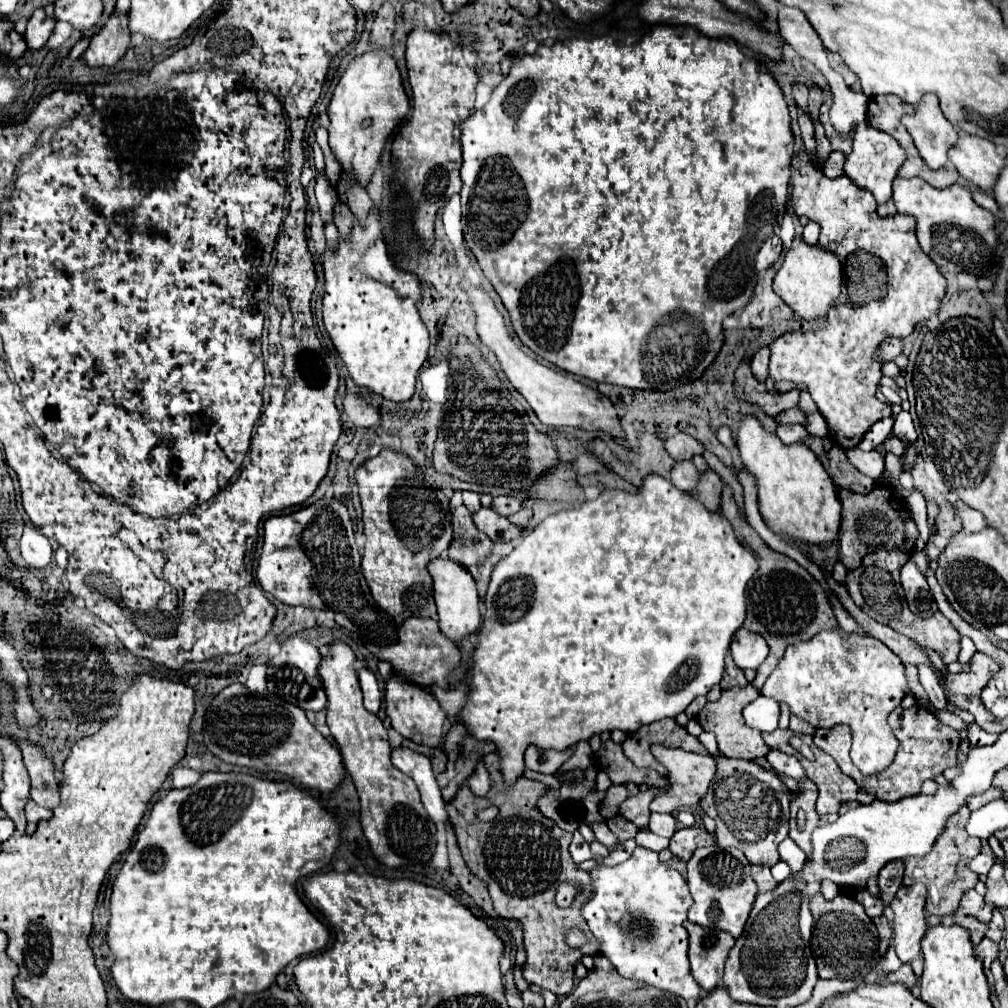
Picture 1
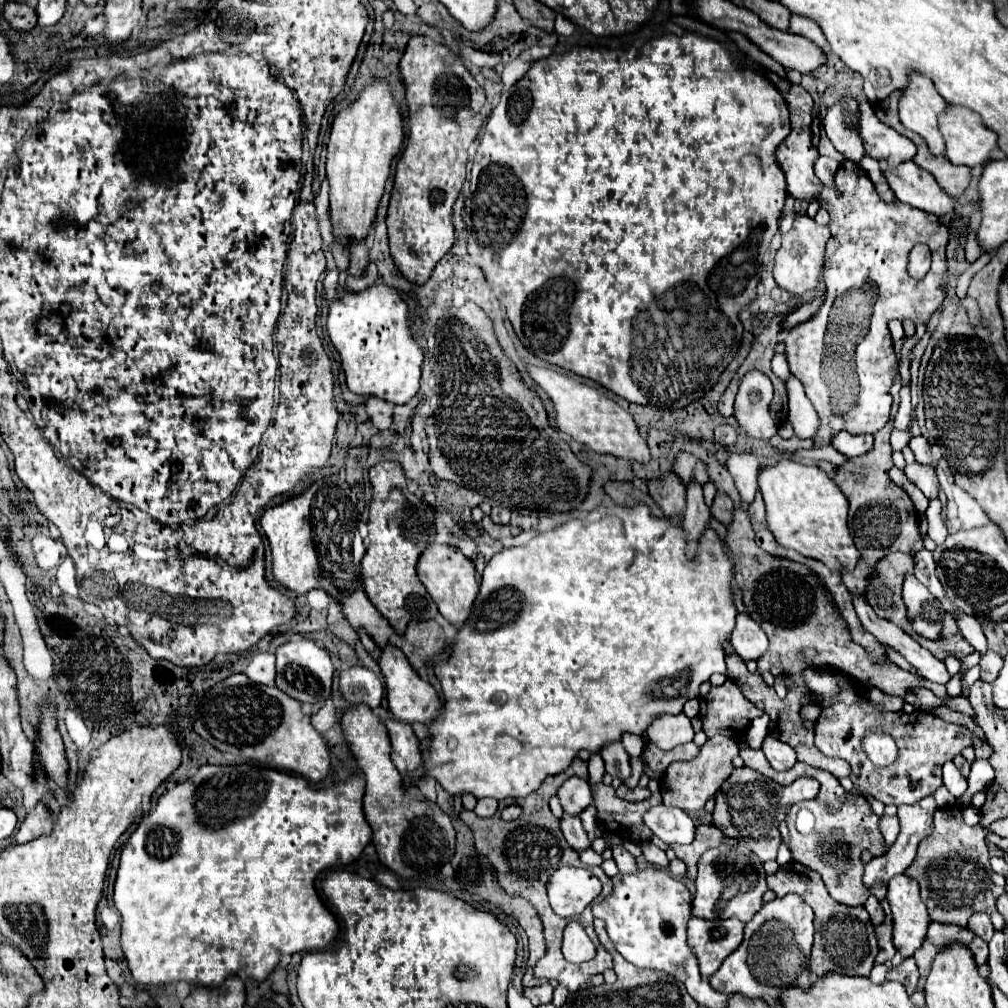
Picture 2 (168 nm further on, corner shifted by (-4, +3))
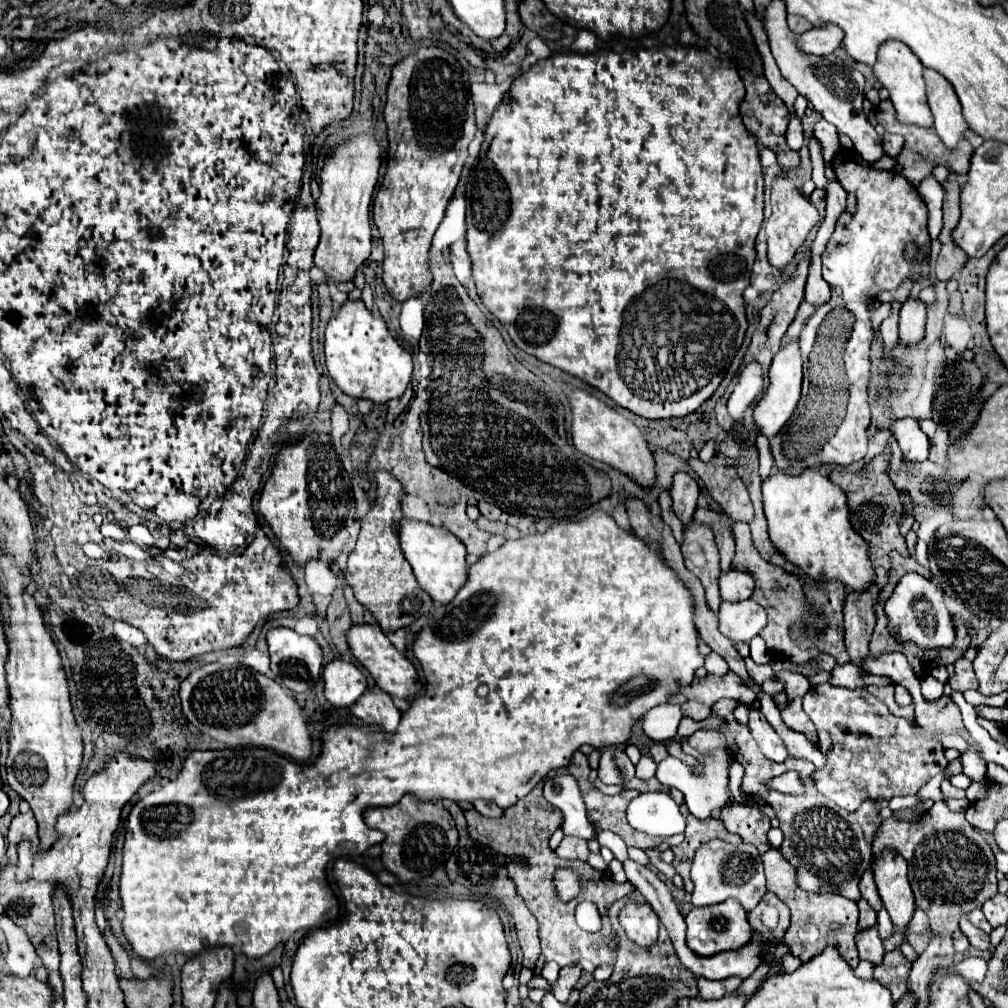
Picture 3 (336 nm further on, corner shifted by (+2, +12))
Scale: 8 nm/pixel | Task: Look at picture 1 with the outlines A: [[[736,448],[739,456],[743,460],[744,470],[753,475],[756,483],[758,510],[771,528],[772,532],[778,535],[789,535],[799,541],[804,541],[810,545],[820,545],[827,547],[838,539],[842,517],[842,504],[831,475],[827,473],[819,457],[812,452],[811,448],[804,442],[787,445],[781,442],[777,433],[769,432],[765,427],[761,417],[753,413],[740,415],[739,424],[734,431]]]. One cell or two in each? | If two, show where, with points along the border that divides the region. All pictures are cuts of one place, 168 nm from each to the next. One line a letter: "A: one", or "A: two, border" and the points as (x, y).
A: one

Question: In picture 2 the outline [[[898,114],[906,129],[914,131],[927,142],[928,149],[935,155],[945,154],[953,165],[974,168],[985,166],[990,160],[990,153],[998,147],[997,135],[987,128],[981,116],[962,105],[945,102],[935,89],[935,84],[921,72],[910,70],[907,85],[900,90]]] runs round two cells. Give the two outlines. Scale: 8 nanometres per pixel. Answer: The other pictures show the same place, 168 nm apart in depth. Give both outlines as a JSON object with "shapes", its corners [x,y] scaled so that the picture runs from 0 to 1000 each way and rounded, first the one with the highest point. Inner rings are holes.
{"shapes":[[[[903,69],[901,71],[900,84],[896,85],[893,91],[891,113],[896,125],[916,136],[924,152],[928,154],[937,153],[938,144],[934,129],[931,126],[931,114],[938,109],[938,101],[928,88],[926,80],[920,77],[920,75],[916,75],[914,71]]],[[[938,101],[938,109],[931,114],[931,126],[938,139],[937,153],[945,164],[955,164],[959,167],[966,167],[968,164],[977,165],[982,159],[983,150],[990,146],[989,134],[975,123],[973,115],[954,104]]]]}

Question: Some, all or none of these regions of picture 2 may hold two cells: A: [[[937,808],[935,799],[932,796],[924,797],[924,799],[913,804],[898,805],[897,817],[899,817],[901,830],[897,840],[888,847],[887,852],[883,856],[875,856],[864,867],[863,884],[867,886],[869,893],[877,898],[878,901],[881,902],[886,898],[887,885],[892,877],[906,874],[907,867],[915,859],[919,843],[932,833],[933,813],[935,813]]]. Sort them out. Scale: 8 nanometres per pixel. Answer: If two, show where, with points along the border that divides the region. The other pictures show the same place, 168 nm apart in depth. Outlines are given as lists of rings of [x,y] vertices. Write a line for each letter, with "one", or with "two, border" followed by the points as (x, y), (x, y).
A: one

